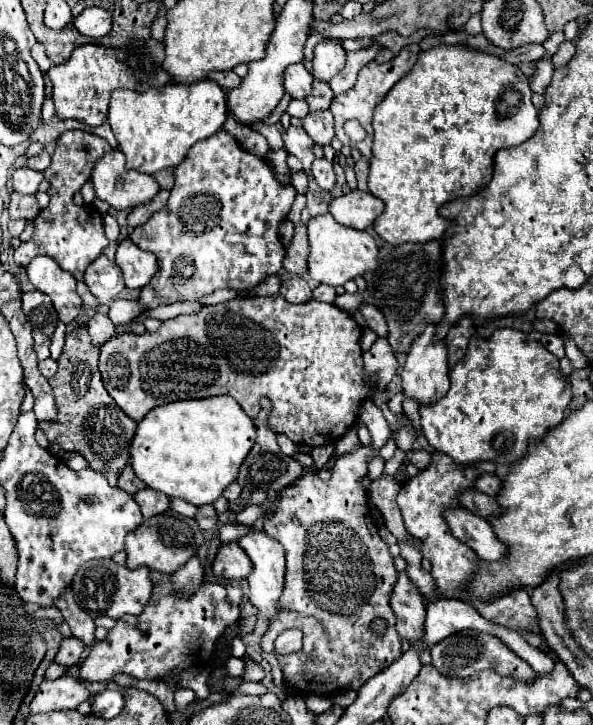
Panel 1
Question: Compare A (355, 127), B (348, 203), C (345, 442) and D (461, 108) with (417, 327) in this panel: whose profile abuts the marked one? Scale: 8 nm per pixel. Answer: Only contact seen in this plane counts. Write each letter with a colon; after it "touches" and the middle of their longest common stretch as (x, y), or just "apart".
A: apart
B: apart
C: apart
D: touches (419, 242)

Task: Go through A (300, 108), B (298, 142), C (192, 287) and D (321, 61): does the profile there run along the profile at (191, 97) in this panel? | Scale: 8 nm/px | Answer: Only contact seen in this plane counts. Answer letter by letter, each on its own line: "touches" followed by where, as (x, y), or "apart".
A: apart
B: apart
C: touches (196, 143)
D: apart

